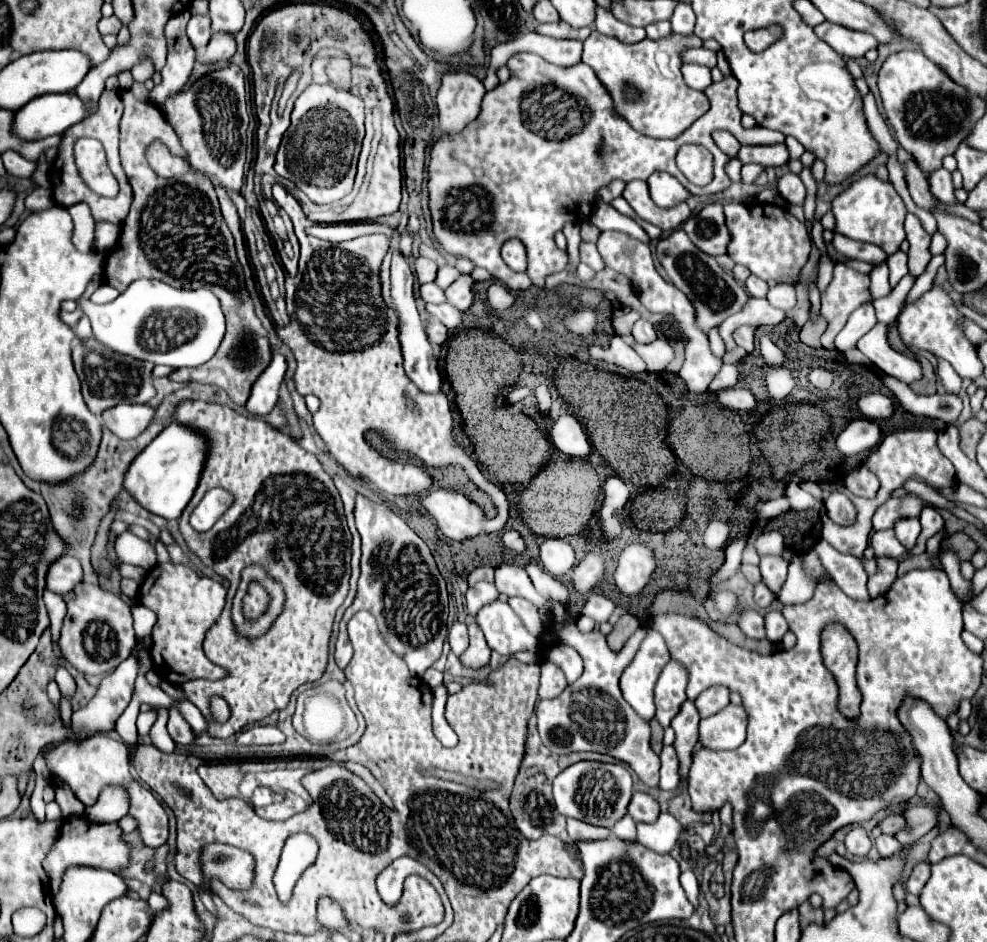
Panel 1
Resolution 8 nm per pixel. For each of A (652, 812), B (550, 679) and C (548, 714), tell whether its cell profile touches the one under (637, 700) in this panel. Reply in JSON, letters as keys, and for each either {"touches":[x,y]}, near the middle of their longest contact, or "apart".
{"A":"apart","B":"apart","C":{"touches":[620,678]}}

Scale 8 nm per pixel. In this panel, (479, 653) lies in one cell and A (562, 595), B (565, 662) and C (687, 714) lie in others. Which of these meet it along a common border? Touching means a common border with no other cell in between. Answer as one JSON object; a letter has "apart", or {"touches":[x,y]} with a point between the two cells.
{"A":"apart","B":"apart","C":"apart"}

